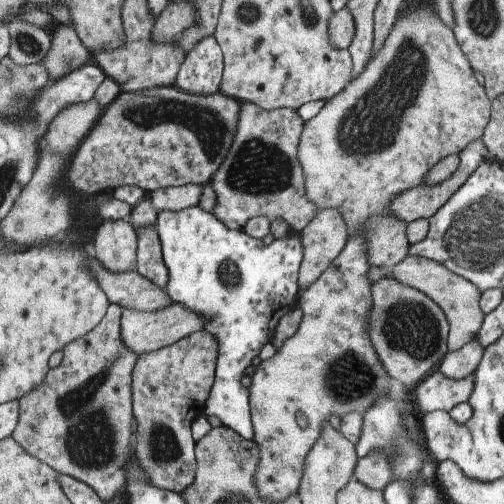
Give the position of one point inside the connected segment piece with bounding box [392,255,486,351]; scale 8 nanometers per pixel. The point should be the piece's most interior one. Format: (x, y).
(459, 299)

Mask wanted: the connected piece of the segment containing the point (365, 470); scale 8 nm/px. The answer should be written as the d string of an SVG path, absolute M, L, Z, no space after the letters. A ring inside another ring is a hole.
M370 453L358 459L353 477L371 488L382 491L393 480L391 464L384 453Z

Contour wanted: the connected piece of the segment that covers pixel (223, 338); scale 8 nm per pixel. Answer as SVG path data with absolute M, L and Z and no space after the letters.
M194 205L179 211L162 211L157 215L154 228L161 242L163 261L169 272L165 291L174 303L180 303L193 313L199 314L208 324L203 330L216 337L218 358L215 366L215 379L204 405L205 414L194 419L190 430L195 442L211 430L207 416L218 416L224 425L233 428L242 438L253 440L253 422L249 407L249 388L251 378L262 362L258 357L260 350L271 343L278 321L298 304L300 288L297 283L299 266L303 259L303 244L299 234L274 241L266 246L253 239L243 230L230 230L224 226L214 213Z

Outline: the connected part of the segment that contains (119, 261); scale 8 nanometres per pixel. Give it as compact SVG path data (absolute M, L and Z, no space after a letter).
M106 219L94 236L95 257L113 273L134 269L137 262L137 234L130 220Z

